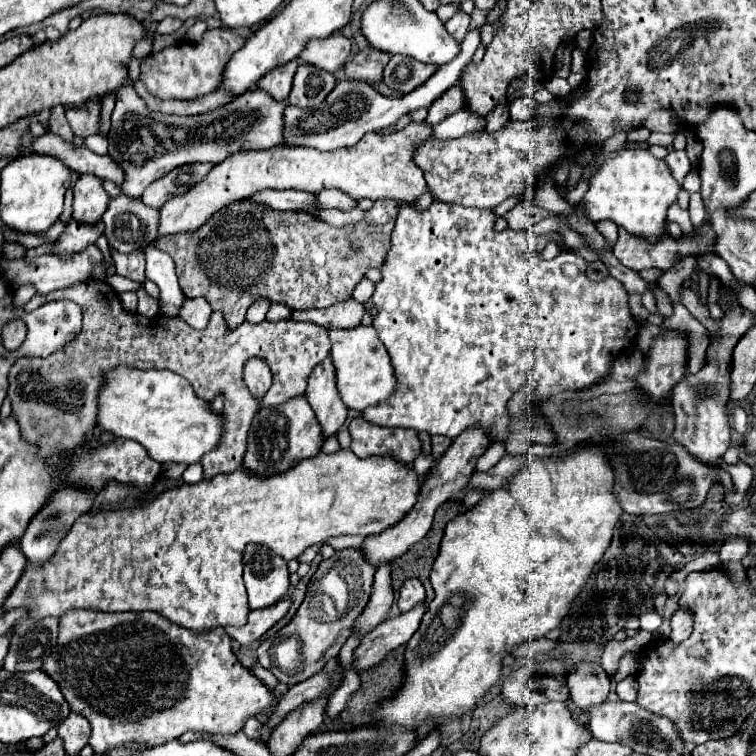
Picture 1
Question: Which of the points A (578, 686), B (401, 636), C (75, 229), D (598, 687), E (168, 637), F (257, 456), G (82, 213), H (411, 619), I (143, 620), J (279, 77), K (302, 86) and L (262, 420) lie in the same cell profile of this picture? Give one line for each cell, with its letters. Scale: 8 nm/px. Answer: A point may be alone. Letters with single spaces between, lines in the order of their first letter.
A D
B H
C
E I
F L
G
J
K

